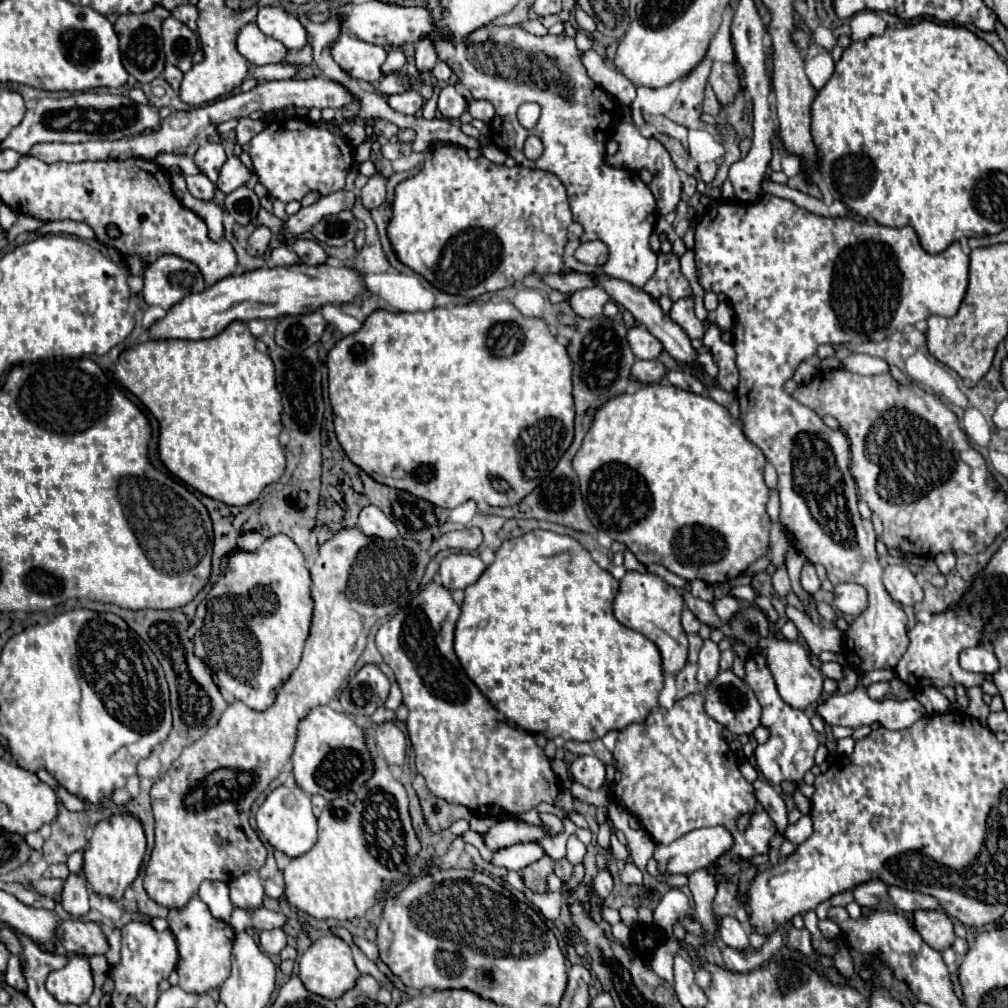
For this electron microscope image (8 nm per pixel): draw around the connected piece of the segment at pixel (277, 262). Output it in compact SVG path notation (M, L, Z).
M280 246L276 250L272 250L272 254L268 256L268 266L290 266L296 264L298 256L294 252L290 252L286 246Z

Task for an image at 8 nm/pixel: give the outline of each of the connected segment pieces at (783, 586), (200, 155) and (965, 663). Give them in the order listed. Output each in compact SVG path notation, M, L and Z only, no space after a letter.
M786 564L776 568L776 572L772 574L772 584L774 584L774 588L780 596L786 596L792 590L790 588L790 578L788 578L788 572L786 572Z
M202 142L198 152L194 154L194 162L212 182L216 182L220 166L226 162L226 154L224 154L222 144L218 144L218 142Z
M974 646L960 654L960 666L978 674L994 674L998 670L998 660L990 648Z

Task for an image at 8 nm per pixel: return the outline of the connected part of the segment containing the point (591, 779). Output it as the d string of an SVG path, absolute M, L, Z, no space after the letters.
M578 756L570 766L572 778L590 790L598 790L606 782L606 766L596 756Z

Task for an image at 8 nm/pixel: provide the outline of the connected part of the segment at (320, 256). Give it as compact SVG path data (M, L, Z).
M296 240L294 242L294 252L300 256L304 264L324 264L326 262L326 252L322 246L314 240Z

